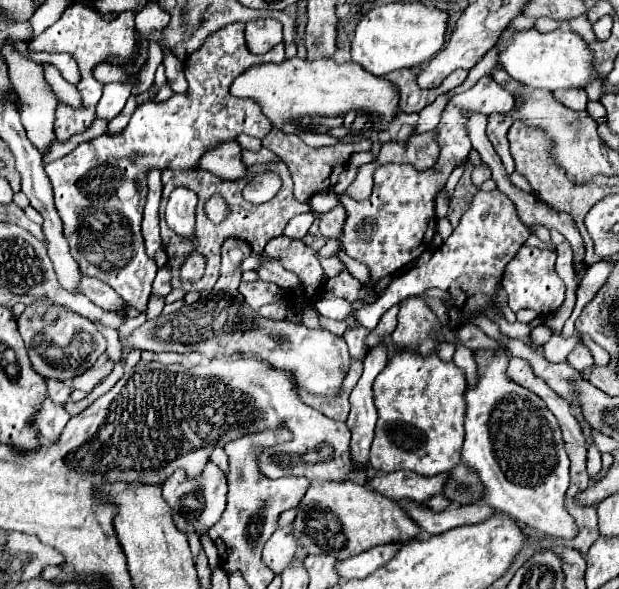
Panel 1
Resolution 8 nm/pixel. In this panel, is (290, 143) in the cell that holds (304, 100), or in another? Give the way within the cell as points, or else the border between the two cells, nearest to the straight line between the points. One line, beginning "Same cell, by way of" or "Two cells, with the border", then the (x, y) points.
Two cells, with the border (273, 127), (284, 129), (287, 133), (296, 133), (307, 145), (313, 147), (335, 146), (341, 141)

